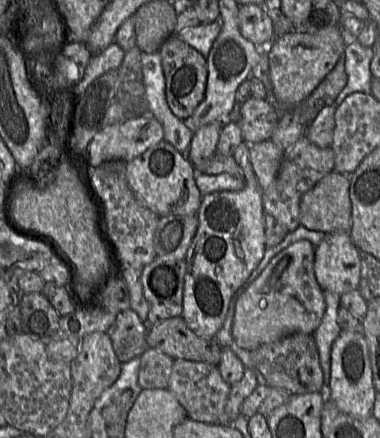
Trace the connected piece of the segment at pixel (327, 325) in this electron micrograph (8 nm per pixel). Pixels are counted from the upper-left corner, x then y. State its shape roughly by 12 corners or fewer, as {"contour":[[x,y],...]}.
{"contour":[[324,291],[326,311],[313,333],[329,391],[332,345],[342,332],[340,296]]}

